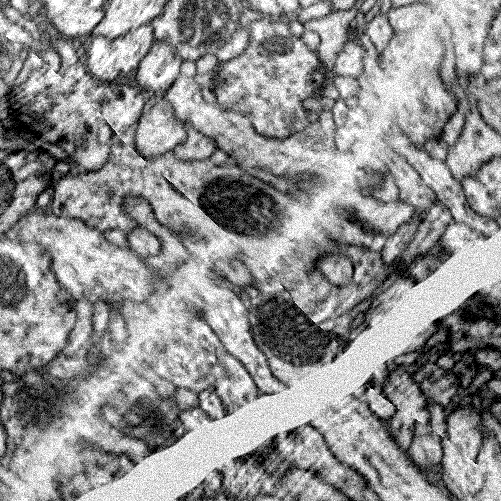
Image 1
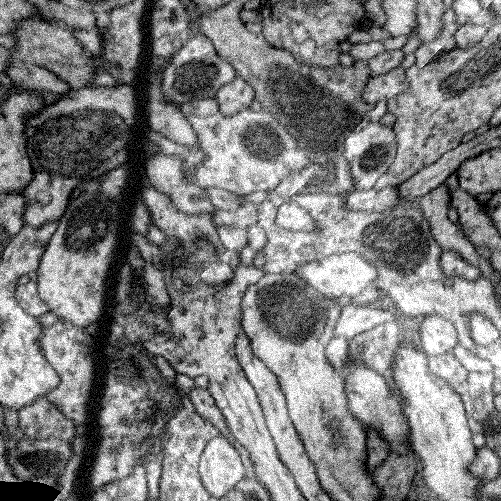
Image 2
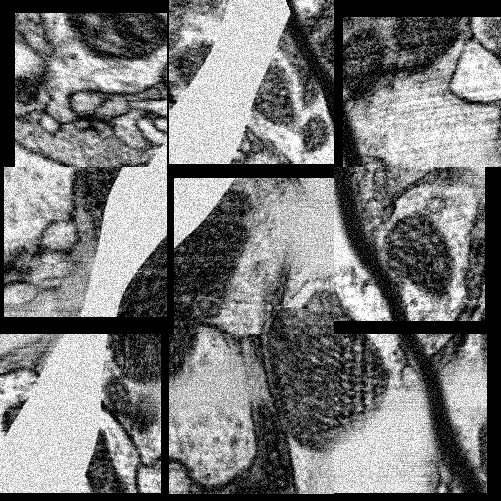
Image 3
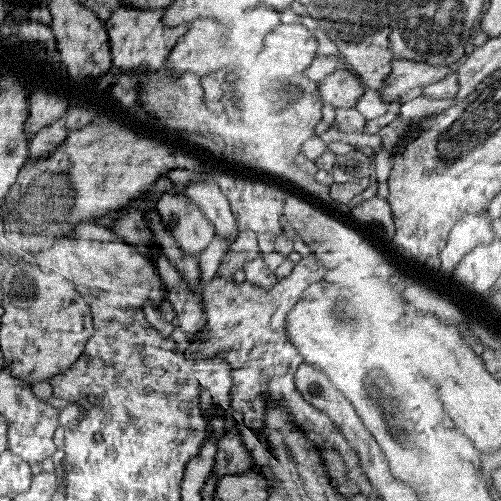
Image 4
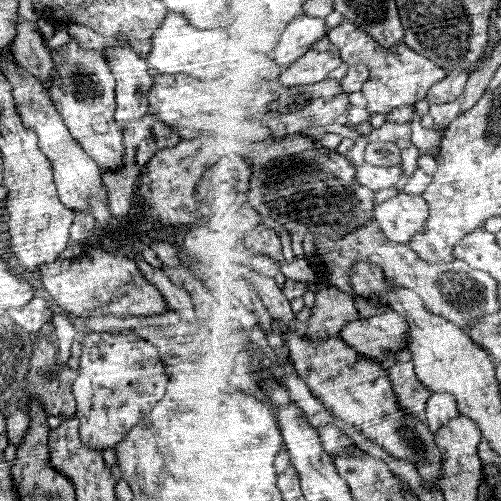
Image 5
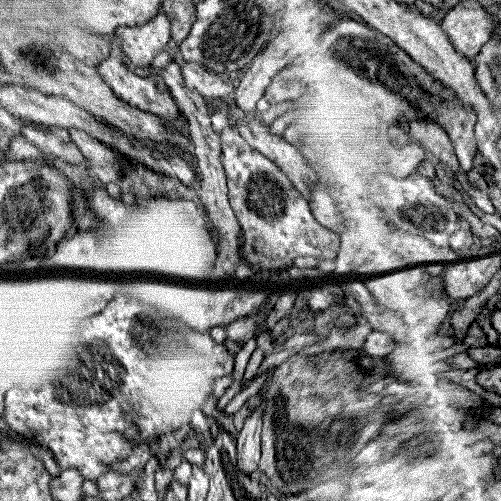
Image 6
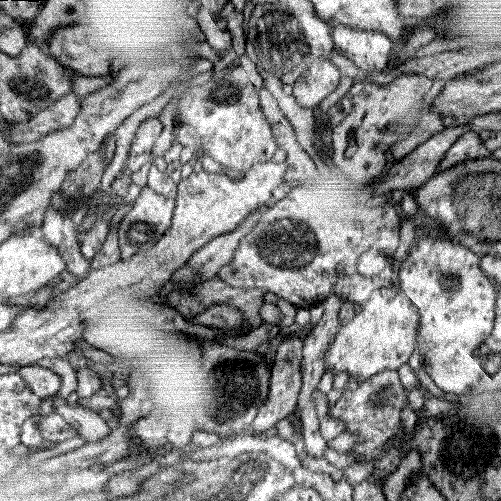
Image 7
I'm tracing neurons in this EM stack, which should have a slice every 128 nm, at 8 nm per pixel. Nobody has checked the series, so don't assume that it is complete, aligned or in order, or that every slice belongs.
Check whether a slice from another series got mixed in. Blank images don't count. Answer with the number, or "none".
3

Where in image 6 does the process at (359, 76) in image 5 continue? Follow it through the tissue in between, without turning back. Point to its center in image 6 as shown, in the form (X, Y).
(436, 142)

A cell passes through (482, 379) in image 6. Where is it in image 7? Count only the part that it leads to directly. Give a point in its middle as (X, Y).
(54, 428)

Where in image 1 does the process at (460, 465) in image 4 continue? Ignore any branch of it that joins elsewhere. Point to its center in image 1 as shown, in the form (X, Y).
(402, 392)

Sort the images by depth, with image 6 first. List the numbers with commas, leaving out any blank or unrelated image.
6, 7, 1, 2, 4, 5

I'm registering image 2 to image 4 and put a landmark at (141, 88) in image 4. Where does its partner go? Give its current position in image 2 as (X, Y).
(170, 0)

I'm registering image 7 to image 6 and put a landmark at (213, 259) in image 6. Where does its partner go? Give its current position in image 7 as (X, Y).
(347, 293)

